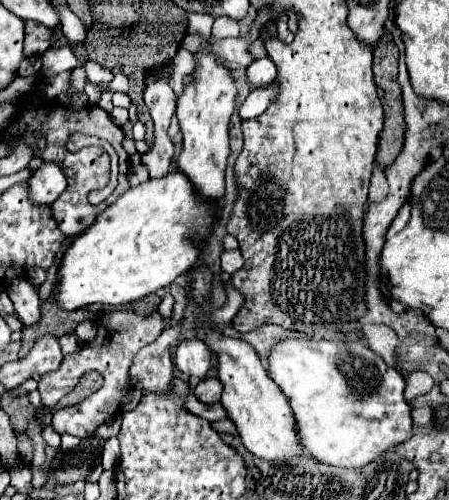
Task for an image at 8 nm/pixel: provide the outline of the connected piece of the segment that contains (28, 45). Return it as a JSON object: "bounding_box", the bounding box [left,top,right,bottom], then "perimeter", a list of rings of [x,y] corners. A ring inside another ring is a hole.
{"bounding_box":[24,21,52,55],"perimeter":[[[26,21],[26,39],[24,39],[24,55],[42,55],[50,47],[52,31],[36,21]]]}

